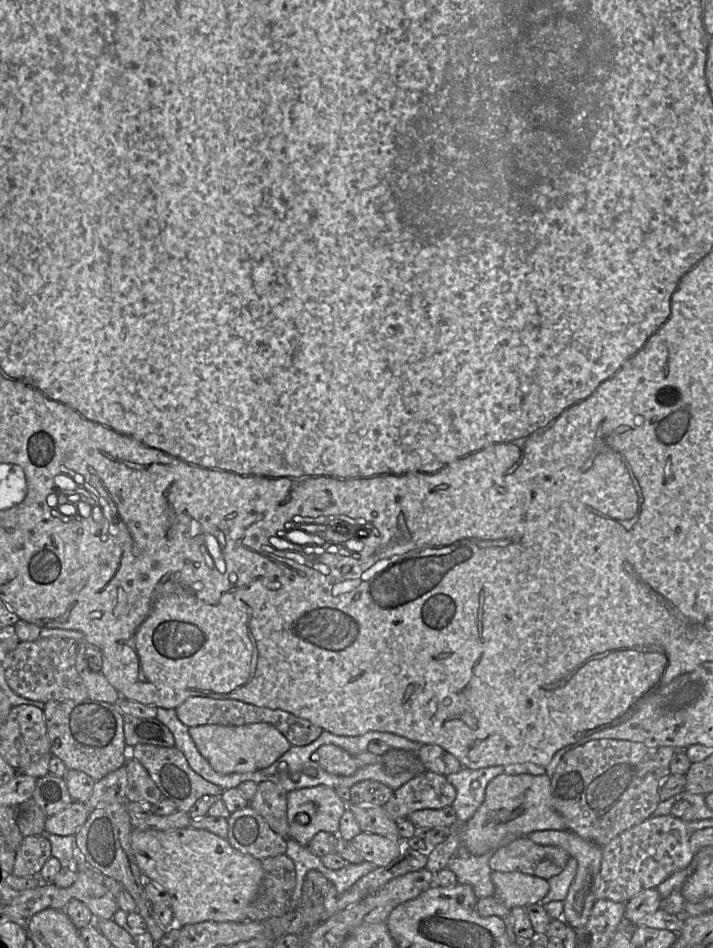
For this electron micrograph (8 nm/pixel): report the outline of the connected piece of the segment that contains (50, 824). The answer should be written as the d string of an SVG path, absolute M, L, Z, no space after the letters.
M75 801L60 813L48 817L45 823L45 833L60 836L70 836L86 823L92 809L85 803Z

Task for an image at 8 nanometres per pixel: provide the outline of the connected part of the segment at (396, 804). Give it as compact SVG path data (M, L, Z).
M425 770L395 790L384 807L399 820L417 810L451 806L455 797L455 787L444 775Z

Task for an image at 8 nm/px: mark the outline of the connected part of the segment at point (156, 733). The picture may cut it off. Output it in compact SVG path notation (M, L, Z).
M125 715L124 734L125 742L130 749L137 744L150 744L167 748L176 746L174 734L157 717L138 718Z

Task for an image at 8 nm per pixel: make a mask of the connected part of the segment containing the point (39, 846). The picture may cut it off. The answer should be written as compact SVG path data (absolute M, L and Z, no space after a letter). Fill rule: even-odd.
M46 835L24 836L15 859L15 876L27 877L40 873L51 854Z

